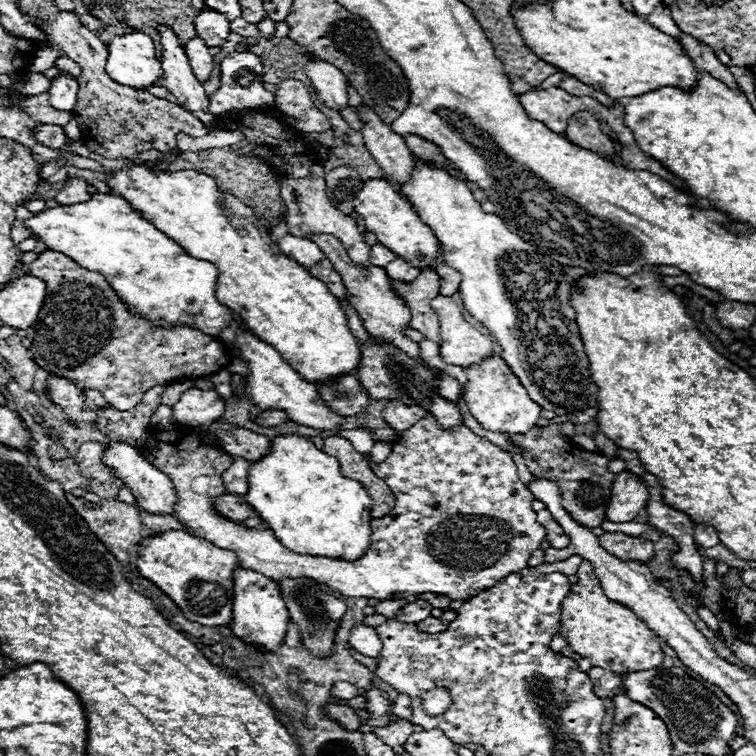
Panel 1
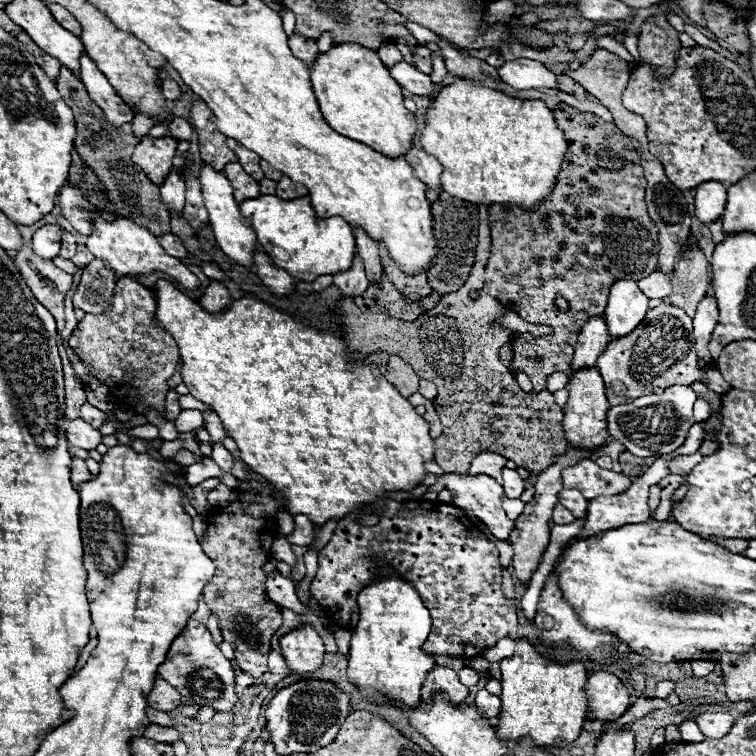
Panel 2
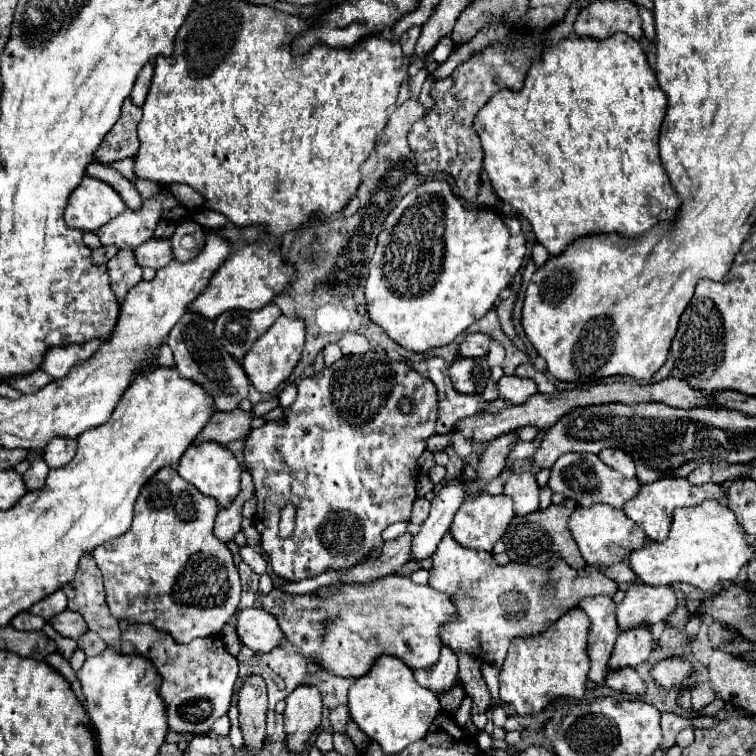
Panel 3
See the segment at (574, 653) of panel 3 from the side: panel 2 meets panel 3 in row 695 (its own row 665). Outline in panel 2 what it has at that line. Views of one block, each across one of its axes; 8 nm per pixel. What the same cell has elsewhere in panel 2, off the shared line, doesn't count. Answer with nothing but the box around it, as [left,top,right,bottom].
[498,638,588,746]

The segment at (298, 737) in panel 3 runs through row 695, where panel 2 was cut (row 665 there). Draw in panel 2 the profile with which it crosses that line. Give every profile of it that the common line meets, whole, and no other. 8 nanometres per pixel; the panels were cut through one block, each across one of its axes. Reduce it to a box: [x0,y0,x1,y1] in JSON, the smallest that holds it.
[280,624,324,674]

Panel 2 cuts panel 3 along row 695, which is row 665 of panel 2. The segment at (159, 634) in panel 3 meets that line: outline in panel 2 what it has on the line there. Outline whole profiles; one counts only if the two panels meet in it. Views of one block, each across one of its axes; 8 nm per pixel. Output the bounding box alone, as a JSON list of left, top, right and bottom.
[158,620,236,714]

